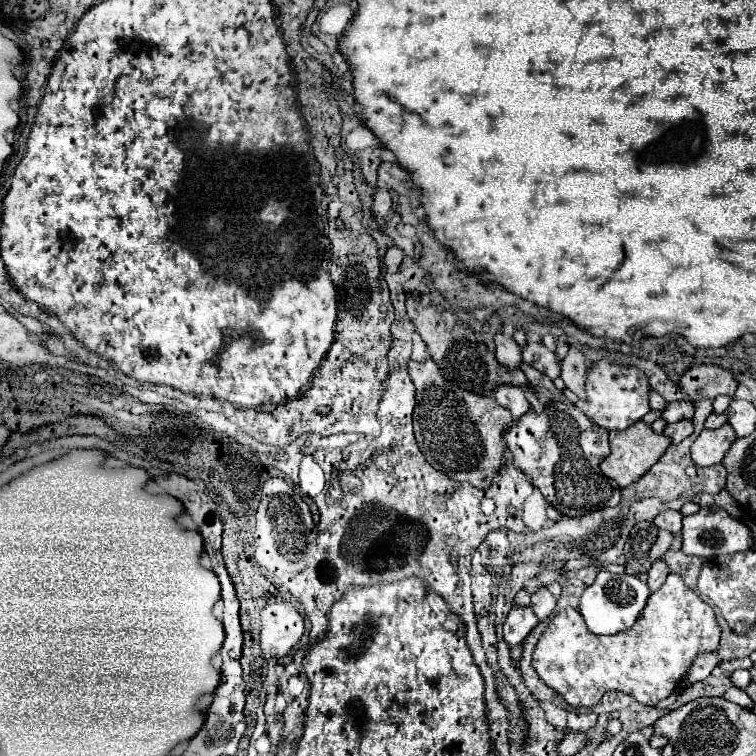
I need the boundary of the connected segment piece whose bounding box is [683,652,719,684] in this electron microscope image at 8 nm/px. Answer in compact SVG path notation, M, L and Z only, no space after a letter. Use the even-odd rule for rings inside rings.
M709 652L709 654L703 654L703 656L697 656L695 664L691 666L689 674L683 678L685 684L695 684L703 678L707 678L711 674L711 670L719 664L719 658L717 658L717 652Z

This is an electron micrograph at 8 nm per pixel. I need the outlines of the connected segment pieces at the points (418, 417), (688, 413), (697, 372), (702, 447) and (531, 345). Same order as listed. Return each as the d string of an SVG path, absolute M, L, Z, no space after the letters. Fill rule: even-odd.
M431 358L425 362L409 360L407 366L415 384L417 402L413 410L413 428L425 460L455 482L487 488L501 468L501 454L505 450L503 430L513 422L511 412L495 404L495 398L473 394L447 382Z
M669 402L661 418L665 422L679 422L683 418L693 418L693 402Z
M699 364L689 368L681 380L679 388L691 398L691 400L701 400L701 398L715 398L719 394L733 396L737 390L737 380L731 376L721 366L715 364Z
M723 424L717 430L705 428L699 438L691 446L691 458L697 466L711 466L719 464L729 450L729 446L735 440L735 432L729 428L729 424Z
M537 340L527 342L527 346L523 350L523 362L537 368L543 374L547 374L551 380L555 380L561 372L557 354L553 350L549 350L543 342L537 342Z

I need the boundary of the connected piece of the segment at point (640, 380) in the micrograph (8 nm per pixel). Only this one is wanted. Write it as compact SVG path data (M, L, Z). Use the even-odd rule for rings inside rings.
M601 358L587 372L585 392L587 392L587 400L585 400L587 418L593 424L603 426L607 430L627 428L629 424L633 424L635 420L641 420L649 412L651 386L645 372L635 366L623 366Z

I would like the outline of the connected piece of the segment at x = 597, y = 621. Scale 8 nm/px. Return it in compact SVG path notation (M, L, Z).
M599 572L595 582L585 588L585 592L581 596L579 612L585 618L585 624L593 634L617 634L621 630L627 630L633 626L633 622L641 614L647 598L649 598L647 584L637 580L635 576Z

